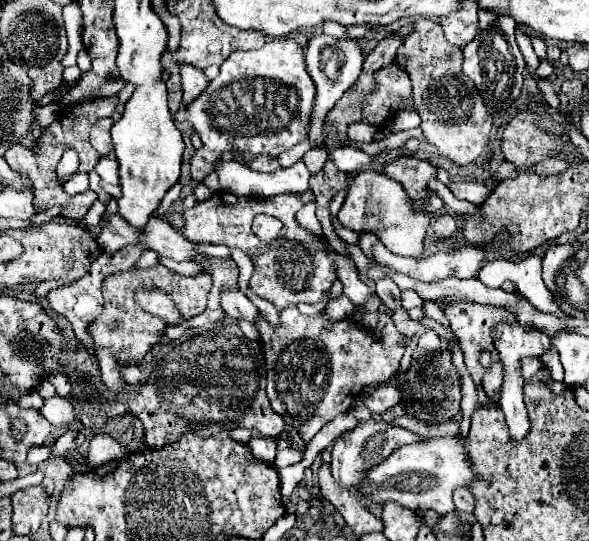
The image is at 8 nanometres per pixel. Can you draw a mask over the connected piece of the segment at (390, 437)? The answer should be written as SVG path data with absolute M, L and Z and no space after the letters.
M372 419L372 421L360 421L356 429L340 435L334 445L332 445L332 477L338 481L340 487L344 489L352 489L358 491L366 481L366 473L380 465L380 461L384 461L384 457L390 457L398 447L406 445L406 443L416 443L422 441L418 435L402 429L402 427L394 427L382 419Z

